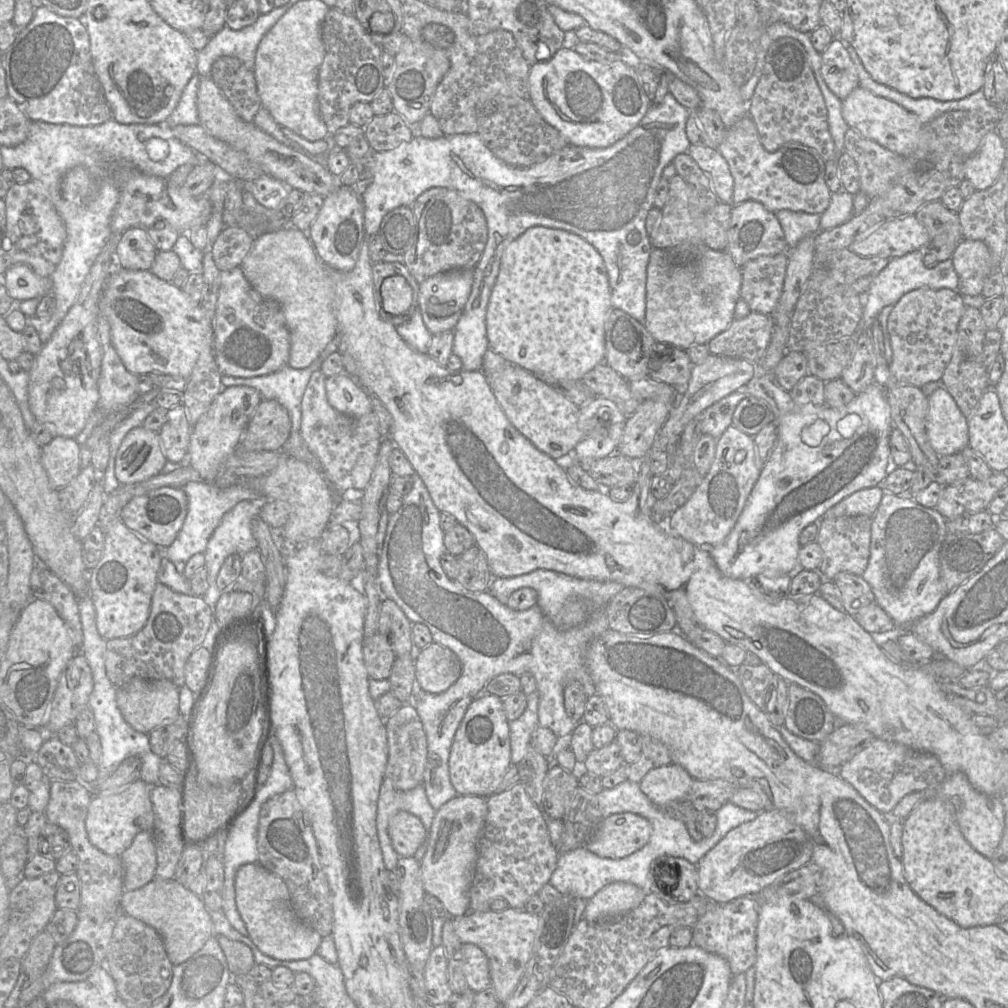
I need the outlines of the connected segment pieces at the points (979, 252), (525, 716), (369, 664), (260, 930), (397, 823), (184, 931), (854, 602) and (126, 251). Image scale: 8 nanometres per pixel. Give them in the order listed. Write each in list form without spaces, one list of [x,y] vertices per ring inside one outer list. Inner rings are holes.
[[[962,239],[957,244],[951,260],[959,278],[972,277],[992,266],[990,250],[980,240]]]
[[[535,690],[527,696],[527,707],[516,720],[509,722],[512,765],[520,765],[526,760],[531,736],[539,727],[539,694]]]
[[[376,632],[363,641],[364,663],[370,678],[385,680],[390,677],[396,660],[386,636]]]
[[[259,863],[244,864],[235,876],[237,910],[249,938],[264,954],[276,960],[303,960],[317,953],[322,936],[295,915],[284,881]]]
[[[399,811],[390,818],[388,832],[400,857],[414,856],[428,835],[420,819],[406,811]]]
[[[155,876],[152,881],[137,890],[124,890],[121,910],[157,931],[173,966],[191,958],[214,935],[211,917],[201,897],[174,878],[163,880]]]
[[[840,572],[835,576],[833,582],[841,592],[845,612],[853,617],[862,608],[876,603],[870,585],[860,575]]]
[[[135,226],[120,237],[115,257],[122,268],[150,270],[157,252],[157,248],[149,239],[147,229]]]

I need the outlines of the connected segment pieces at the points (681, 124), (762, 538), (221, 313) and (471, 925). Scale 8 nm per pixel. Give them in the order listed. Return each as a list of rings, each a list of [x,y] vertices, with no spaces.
[[[668,92],[664,99],[658,104],[651,104],[647,113],[640,121],[640,123],[631,130],[626,136],[614,143],[613,145],[606,148],[589,148],[575,146],[567,144],[562,149],[558,150],[555,154],[548,157],[545,161],[541,163],[534,164],[526,168],[518,168],[509,166],[500,159],[498,159],[483,143],[479,138],[477,133],[473,134],[452,134],[444,135],[440,138],[426,138],[422,135],[419,137],[413,137],[410,141],[404,142],[399,145],[397,148],[388,151],[370,151],[368,154],[352,159],[355,162],[359,172],[363,169],[369,169],[372,173],[373,180],[371,184],[362,194],[362,203],[364,206],[364,229],[366,236],[377,234],[380,228],[381,221],[383,217],[394,208],[400,206],[411,206],[416,198],[423,193],[425,190],[431,187],[445,187],[451,190],[456,191],[465,199],[475,202],[483,211],[487,228],[488,228],[488,239],[483,251],[483,254],[473,269],[473,283],[469,298],[465,304],[463,312],[453,329],[454,341],[453,341],[453,353],[456,354],[462,361],[464,370],[466,371],[481,371],[483,368],[483,359],[485,352],[489,349],[488,338],[487,338],[487,329],[486,329],[486,314],[489,299],[492,293],[492,289],[495,285],[502,255],[506,247],[523,234],[528,228],[533,226],[544,226],[549,228],[564,229],[570,231],[576,235],[579,235],[581,238],[585,239],[590,243],[601,255],[604,260],[607,275],[610,286],[610,302],[611,308],[620,309],[631,317],[644,324],[645,314],[646,314],[646,278],[647,278],[647,266],[650,260],[650,255],[653,250],[649,235],[646,231],[646,218],[649,211],[654,207],[654,200],[656,196],[656,188],[663,176],[664,168],[672,163],[674,158],[680,154],[685,153],[691,143],[688,140],[688,137],[685,132],[686,121],[690,112],[687,108],[682,106],[674,96]]]
[[[759,373],[741,390],[768,404],[774,415],[777,440],[732,530],[723,542],[709,549],[722,574],[733,579],[751,580],[766,570],[789,574],[799,563],[799,536],[802,530],[817,523],[830,508],[847,496],[861,489],[881,485],[897,465],[891,460],[889,448],[889,436],[894,427],[891,409],[885,391],[875,382],[841,408],[811,403],[797,405],[789,391],[780,388],[771,375],[763,373]]]
[[[240,266],[220,273],[212,348],[222,375],[251,378],[288,365],[290,333],[284,314],[275,301],[263,297],[251,286]]]
[[[508,907],[502,911],[468,911],[463,916],[448,918],[452,918],[454,930],[462,943],[475,944],[487,956],[491,987],[502,1006],[512,996],[524,973],[539,929],[540,915]]]

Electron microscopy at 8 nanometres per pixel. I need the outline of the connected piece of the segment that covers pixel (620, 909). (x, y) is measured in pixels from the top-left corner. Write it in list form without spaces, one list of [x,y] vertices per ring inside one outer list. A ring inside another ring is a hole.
[[[610,883],[586,901],[583,919],[598,922],[626,914],[639,906],[645,896],[646,893],[637,885]]]

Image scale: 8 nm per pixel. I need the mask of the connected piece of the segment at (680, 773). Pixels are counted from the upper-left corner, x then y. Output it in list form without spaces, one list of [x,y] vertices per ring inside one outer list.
[[[672,763],[650,770],[639,785],[653,804],[668,811],[672,804],[687,798],[693,781],[682,766]]]

